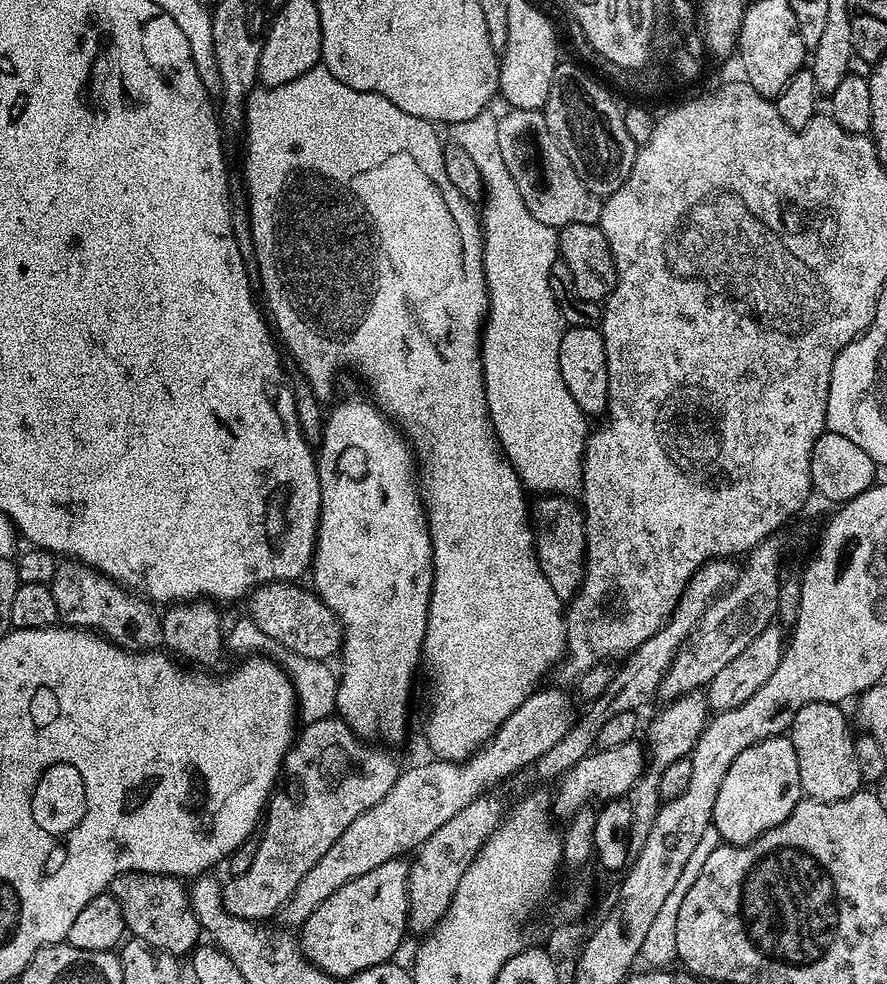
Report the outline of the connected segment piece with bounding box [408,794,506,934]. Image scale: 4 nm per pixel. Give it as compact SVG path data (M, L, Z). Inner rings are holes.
M496 794L479 796L466 810L458 810L450 822L438 826L426 842L415 849L408 870L408 932L433 931L448 913L450 902L458 890L458 882L462 882L462 874L474 862L474 858L482 850L488 837L493 836L496 827L506 815L506 808L500 805Z

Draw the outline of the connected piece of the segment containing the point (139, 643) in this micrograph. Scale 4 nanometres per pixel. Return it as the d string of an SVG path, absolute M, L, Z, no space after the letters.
M61 559L50 587L54 606L58 606L60 620L67 627L91 630L130 652L151 652L163 645L162 616L157 605L102 575L97 568L91 568L81 560Z

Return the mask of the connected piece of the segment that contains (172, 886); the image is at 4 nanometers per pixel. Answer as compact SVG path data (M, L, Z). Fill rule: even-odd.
M127 872L114 878L110 894L122 906L124 927L135 939L160 952L184 958L202 940L202 929L188 901L189 889L175 876L156 876L153 872Z

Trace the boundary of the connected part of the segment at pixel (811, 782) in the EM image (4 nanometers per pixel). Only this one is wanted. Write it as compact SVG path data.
M810 702L804 704L790 729L794 754L798 754L798 778L801 793L809 800L838 802L861 791L862 781L858 774L858 758L854 758L854 732L848 729L845 709L839 704Z

